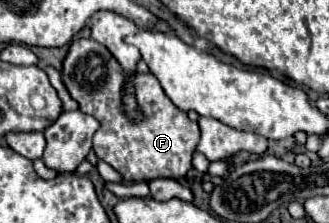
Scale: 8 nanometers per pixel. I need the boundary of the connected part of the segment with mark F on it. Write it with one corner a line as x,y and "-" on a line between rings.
91,38
73,40
61,70
61,80
71,98
79,102
81,112
95,116
101,124
95,132
93,144
99,160
105,160
119,174
123,174
125,182
153,180
159,176
185,176
185,172
191,168
191,158
201,138
199,124
191,122
185,112
175,110
173,102
163,94
161,84
151,72
135,72
131,74
131,78
137,98
137,110
141,112
139,120
131,120
123,112
123,90
127,84
127,76
115,56
103,44

